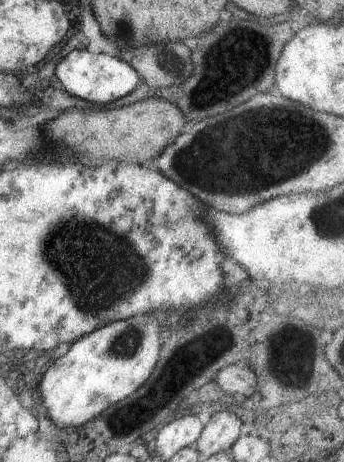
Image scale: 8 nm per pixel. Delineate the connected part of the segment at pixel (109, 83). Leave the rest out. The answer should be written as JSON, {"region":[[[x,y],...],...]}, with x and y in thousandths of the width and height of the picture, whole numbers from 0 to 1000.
{"region":[[[212,106],[198,113],[177,134],[160,141],[154,160],[195,203],[282,225],[317,225],[375,203],[404,182],[398,154],[387,152],[375,139],[363,139],[363,132],[343,121],[326,123],[302,115],[270,117],[247,106]]]}

